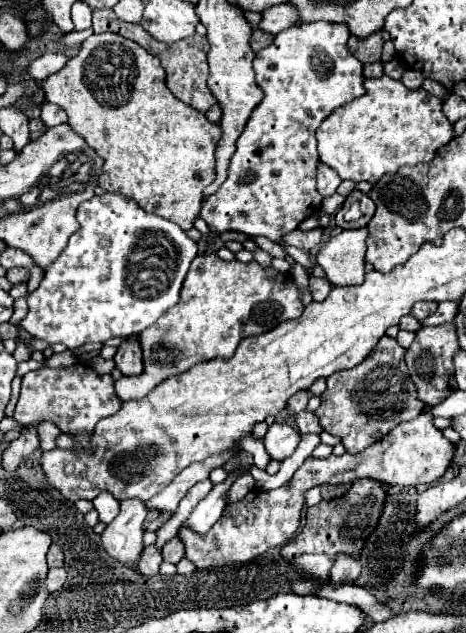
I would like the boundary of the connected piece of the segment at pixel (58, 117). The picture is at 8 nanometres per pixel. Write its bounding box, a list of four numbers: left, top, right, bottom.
[40,103,66,127]

